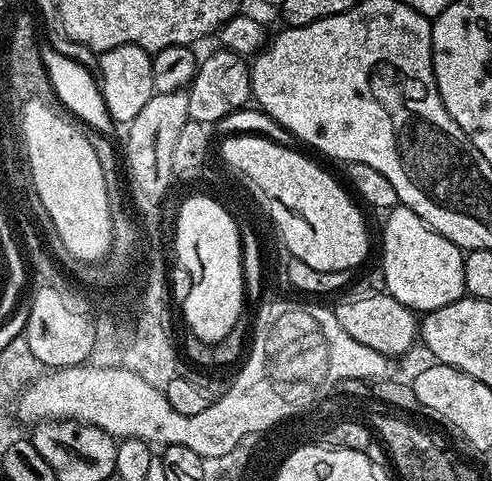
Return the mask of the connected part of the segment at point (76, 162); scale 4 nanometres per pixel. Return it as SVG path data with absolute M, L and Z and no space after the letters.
M26 98L23 102L25 107L21 110L19 138L23 143L27 174L32 181L36 201L41 201L47 222L57 229L58 240L65 245L68 257L78 258L81 264L97 264L106 257L112 243L111 211L108 208L107 185L104 183L100 158L90 142L90 135L64 113L56 114L47 103L45 98Z

